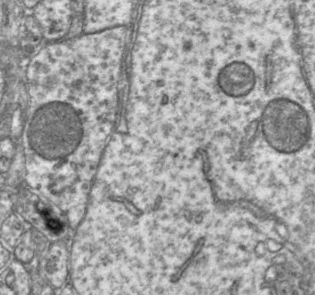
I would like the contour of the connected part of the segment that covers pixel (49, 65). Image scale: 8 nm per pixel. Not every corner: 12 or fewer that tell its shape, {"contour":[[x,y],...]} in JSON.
{"contour":[[129,27],[45,42],[25,70],[24,184],[83,222]]}

